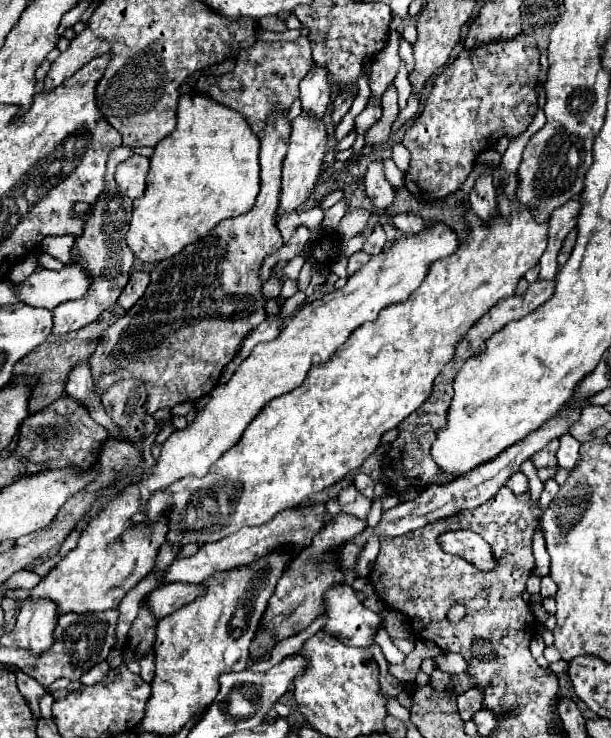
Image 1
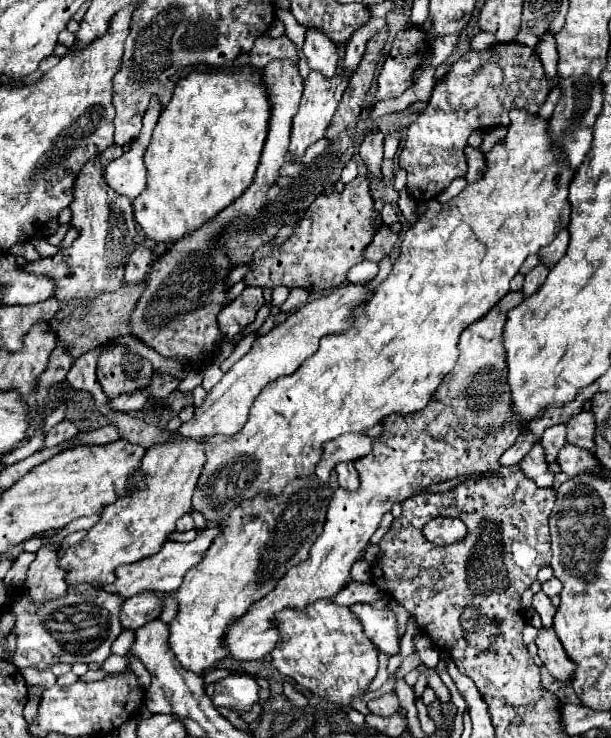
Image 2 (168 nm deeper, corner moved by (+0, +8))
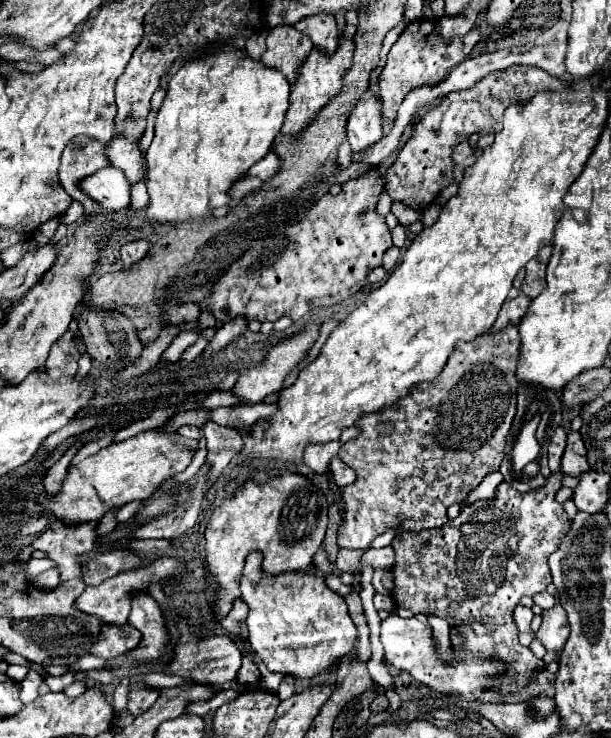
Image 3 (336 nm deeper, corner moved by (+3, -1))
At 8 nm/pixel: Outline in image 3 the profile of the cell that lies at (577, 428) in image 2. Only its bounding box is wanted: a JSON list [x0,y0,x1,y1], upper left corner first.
[561,431,591,479]

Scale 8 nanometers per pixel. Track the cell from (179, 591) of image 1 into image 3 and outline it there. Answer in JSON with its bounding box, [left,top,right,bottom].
[89,625,141,659]

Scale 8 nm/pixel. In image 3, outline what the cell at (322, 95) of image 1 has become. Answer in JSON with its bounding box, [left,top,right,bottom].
[295,13,339,55]

